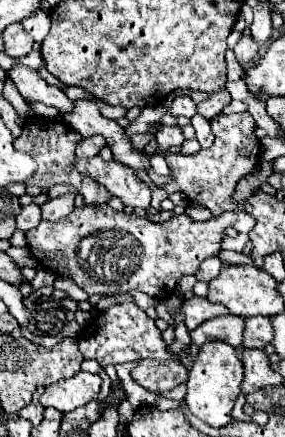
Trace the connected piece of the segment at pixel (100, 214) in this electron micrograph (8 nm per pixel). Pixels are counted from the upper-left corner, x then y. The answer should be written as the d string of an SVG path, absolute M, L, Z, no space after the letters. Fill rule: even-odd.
M84 206L76 208L58 224L42 220L26 232L26 238L30 252L42 268L74 280L88 296L100 294L102 298L114 298L138 290L166 300L174 294L182 276L196 274L206 258L220 252L226 228L248 234L254 228L254 218L248 212L224 212L218 218L212 216L206 222L196 222L180 214L164 224L156 224L136 214L116 212L110 206Z

